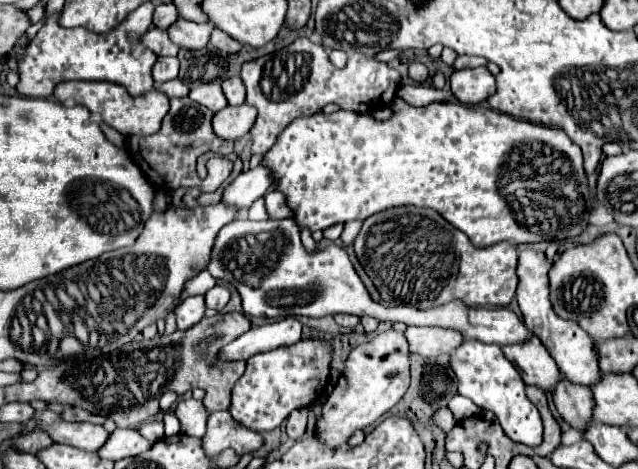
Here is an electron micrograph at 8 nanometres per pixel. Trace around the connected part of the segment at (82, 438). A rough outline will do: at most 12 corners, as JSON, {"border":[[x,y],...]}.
{"border":[[36,413],[56,443],[96,453],[110,433],[102,425],[66,423],[58,413]]}

